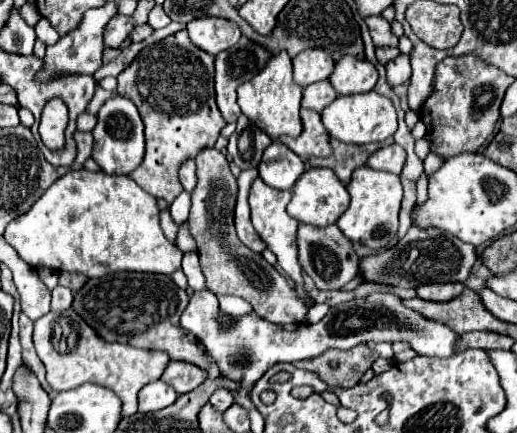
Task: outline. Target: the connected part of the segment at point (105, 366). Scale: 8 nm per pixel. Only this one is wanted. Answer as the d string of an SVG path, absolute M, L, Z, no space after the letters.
M72 308L64 312L48 312L34 322L34 344L46 366L46 380L52 390L62 392L92 382L110 388L122 400L122 416L136 412L136 398L142 386L158 380L170 358L164 352L140 350L128 344L104 342Z

